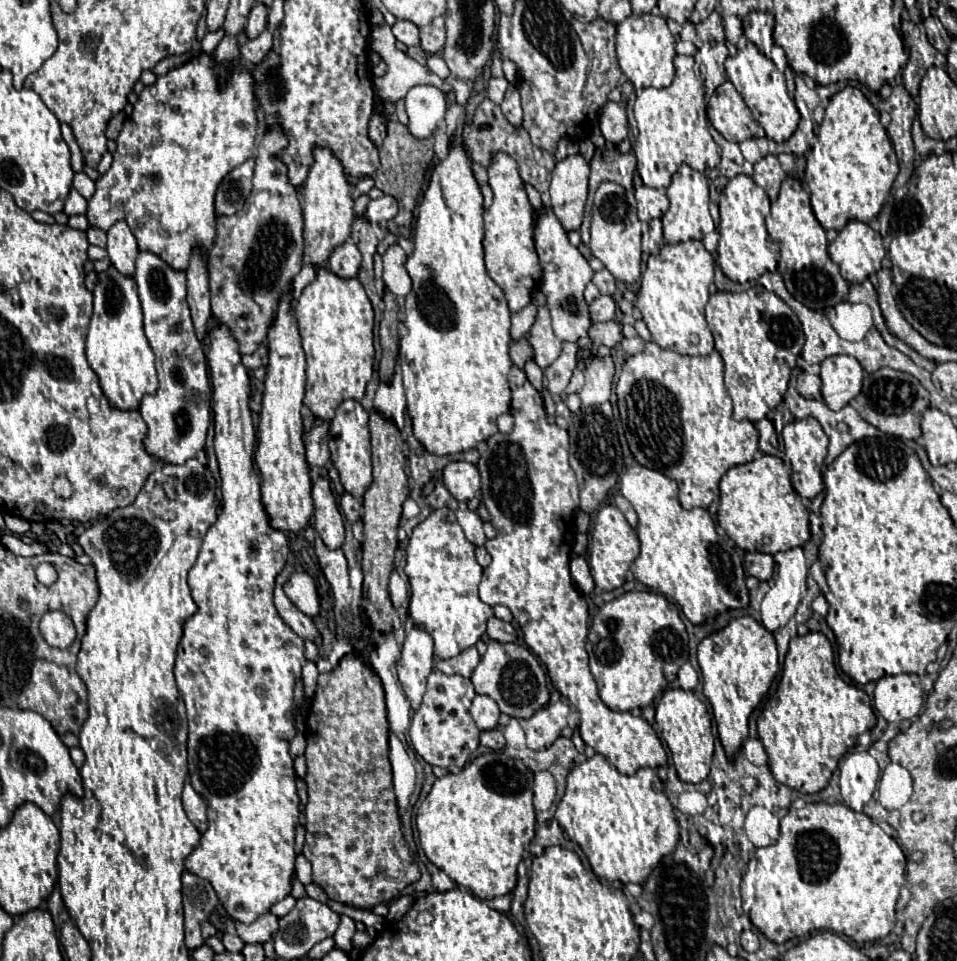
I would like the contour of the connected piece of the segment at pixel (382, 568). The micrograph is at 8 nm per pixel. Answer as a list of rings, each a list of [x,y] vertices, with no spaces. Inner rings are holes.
[[[370,412],[372,434],[372,464],[374,480],[364,496],[364,544],[362,544],[362,572],[364,572],[364,608],[372,626],[380,632],[392,630],[392,602],[388,592],[388,578],[392,572],[394,552],[398,548],[398,522],[402,516],[402,504],[408,498],[408,476],[404,472],[404,440],[392,420],[386,420],[378,412]]]

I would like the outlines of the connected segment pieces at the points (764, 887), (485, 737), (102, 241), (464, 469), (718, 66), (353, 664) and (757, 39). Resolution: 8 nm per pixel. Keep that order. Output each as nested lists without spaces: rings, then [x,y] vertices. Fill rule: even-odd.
[[[806,804],[802,808],[790,808],[786,816],[780,818],[780,838],[776,844],[766,846],[766,848],[756,848],[752,856],[752,860],[748,862],[748,872],[744,874],[740,888],[742,897],[742,908],[748,910],[750,922],[772,942],[782,944],[790,938],[800,938],[800,936],[808,936],[810,932],[816,930],[832,930],[836,934],[846,934],[848,938],[852,938],[854,942],[862,944],[862,942],[878,942],[882,938],[886,938],[894,924],[896,924],[896,900],[900,894],[900,888],[906,882],[906,856],[900,850],[900,846],[896,844],[896,840],[892,836],[888,836],[878,824],[874,824],[866,814],[858,814],[850,808],[846,808],[844,804]]]
[[[494,728],[494,730],[488,730],[488,732],[480,734],[480,744],[488,746],[492,750],[502,750],[506,746],[506,740],[504,740],[500,728]]]
[[[88,226],[88,230],[86,230],[86,236],[88,236],[88,242],[90,242],[90,244],[94,244],[94,246],[100,246],[100,248],[104,248],[104,246],[106,246],[106,234],[104,234],[100,228]]]
[[[452,462],[444,468],[444,484],[458,502],[468,502],[480,490],[478,468],[470,462]]]
[[[708,42],[696,52],[694,58],[698,62],[700,76],[708,88],[708,94],[712,94],[722,82],[726,82],[724,60],[728,58],[728,48],[724,42]]]
[[[344,656],[330,674],[318,676],[318,688],[306,722],[306,760],[308,786],[306,802],[306,844],[302,854],[312,864],[312,880],[330,900],[370,910],[376,904],[390,904],[400,890],[420,878],[420,870],[410,856],[400,828],[400,814],[392,786],[388,758],[388,720],[384,688],[372,672],[366,656]]]
[[[751,12],[743,20],[744,34],[754,43],[762,54],[768,56],[775,44],[772,36],[774,16],[767,12]]]

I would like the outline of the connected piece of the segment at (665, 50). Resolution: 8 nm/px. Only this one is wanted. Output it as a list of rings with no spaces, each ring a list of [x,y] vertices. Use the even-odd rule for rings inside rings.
[[[632,14],[616,26],[616,56],[622,72],[634,88],[666,88],[674,80],[674,38],[662,16]]]

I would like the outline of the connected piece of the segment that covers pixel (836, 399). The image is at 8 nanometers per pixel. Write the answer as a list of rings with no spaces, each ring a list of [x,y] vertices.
[[[830,356],[820,364],[822,398],[830,410],[844,408],[862,388],[862,366],[852,356]]]

